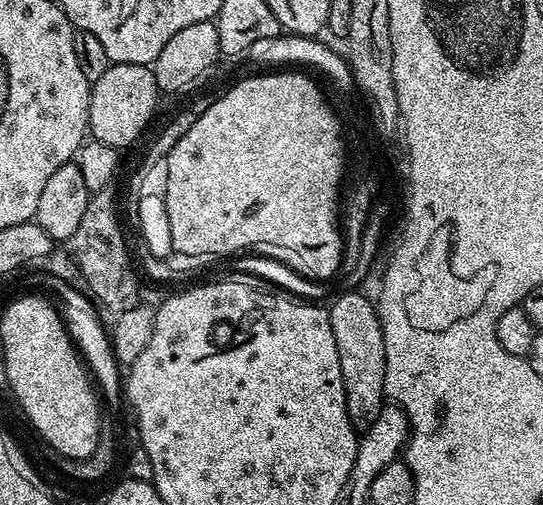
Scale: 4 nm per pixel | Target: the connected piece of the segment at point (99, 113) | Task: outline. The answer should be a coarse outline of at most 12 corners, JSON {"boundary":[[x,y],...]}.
{"boundary":[[109,65],[88,96],[88,134],[123,148],[156,114],[151,66]]}

